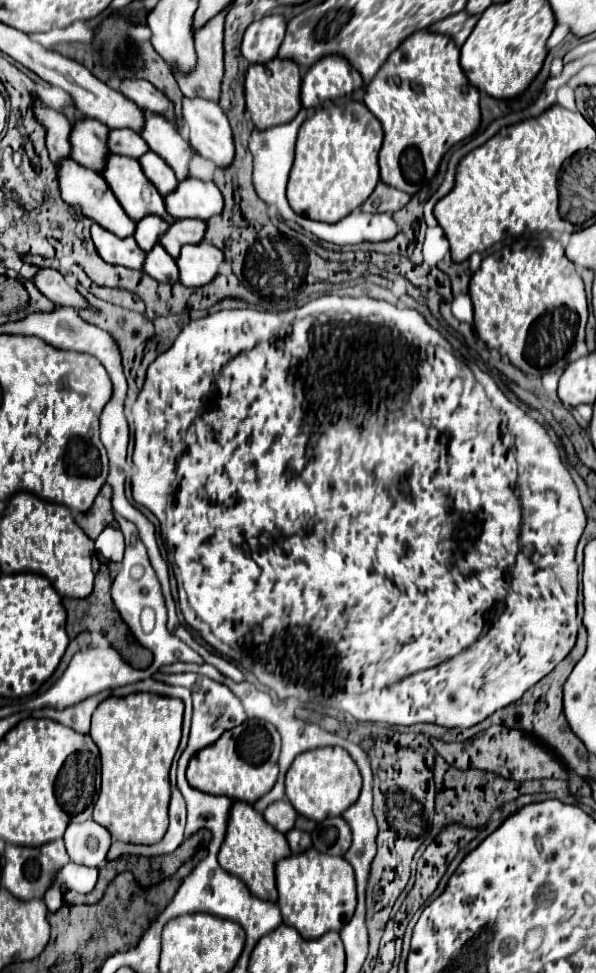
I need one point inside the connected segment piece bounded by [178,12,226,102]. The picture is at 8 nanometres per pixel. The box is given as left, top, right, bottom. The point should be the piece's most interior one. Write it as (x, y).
(206, 83)

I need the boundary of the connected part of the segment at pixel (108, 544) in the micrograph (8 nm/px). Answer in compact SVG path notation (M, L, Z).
M106 528L98 538L96 538L96 550L112 560L112 562L120 562L124 556L124 536L120 530L116 528Z

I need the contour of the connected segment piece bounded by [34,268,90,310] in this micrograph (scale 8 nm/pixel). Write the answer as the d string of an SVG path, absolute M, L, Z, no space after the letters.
M40 270L34 278L38 290L46 294L54 304L58 306L70 306L74 310L86 310L90 308L90 302L74 288L70 280L66 280L60 272L56 270Z

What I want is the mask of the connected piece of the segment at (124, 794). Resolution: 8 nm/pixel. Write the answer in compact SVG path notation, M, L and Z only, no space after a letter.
M152 692L106 698L92 716L90 736L100 748L102 790L94 820L110 830L114 840L154 844L168 828L170 782L168 772L182 734L184 704L178 698Z

